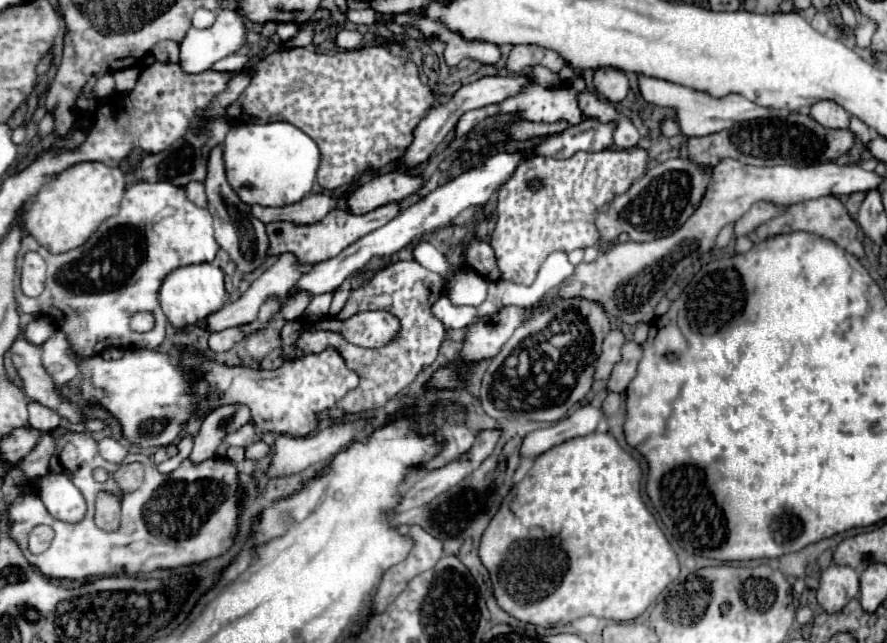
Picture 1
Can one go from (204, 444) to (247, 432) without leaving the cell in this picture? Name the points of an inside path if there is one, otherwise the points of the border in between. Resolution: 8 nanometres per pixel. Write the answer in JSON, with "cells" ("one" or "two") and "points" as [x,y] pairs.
{"cells":"two","points":[[216,456],[219,445],[221,445],[224,438],[227,438],[227,435],[235,434],[241,427],[247,426],[251,422]]}

